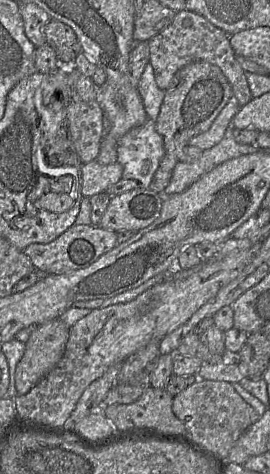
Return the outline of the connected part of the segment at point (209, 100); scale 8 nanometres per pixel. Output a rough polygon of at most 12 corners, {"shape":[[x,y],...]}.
{"shape":[[221,69],[173,76],[155,120],[165,149],[149,189],[162,194],[189,140],[233,97]]}

